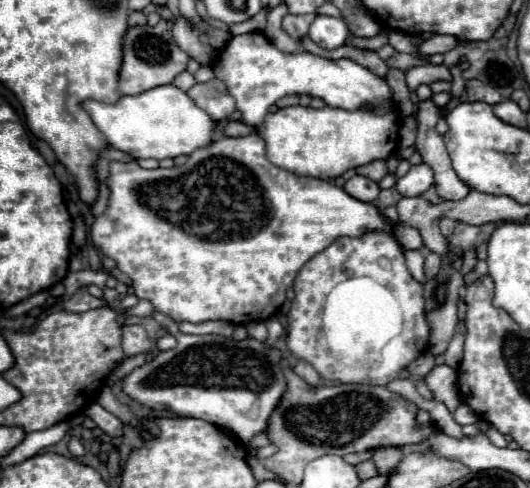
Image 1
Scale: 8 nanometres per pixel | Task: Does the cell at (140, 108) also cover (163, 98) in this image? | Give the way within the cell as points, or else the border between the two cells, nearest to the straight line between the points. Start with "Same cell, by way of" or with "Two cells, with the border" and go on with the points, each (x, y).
Same cell, by way of (154, 107)

